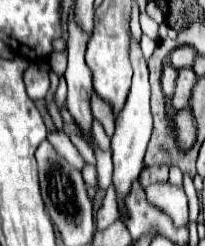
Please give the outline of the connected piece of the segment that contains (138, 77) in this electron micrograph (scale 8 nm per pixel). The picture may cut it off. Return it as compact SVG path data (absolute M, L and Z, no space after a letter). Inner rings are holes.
M131 41L131 65L133 65L133 85L127 97L125 107L119 113L119 119L115 123L115 135L111 137L111 151L113 151L113 181L111 187L117 193L117 207L119 213L123 217L127 217L127 207L125 207L125 197L131 193L131 185L133 181L139 177L141 169L143 169L143 155L151 137L151 127L153 127L153 119L151 119L151 111L149 111L149 71L147 71L147 63L141 55L141 47L139 43Z

